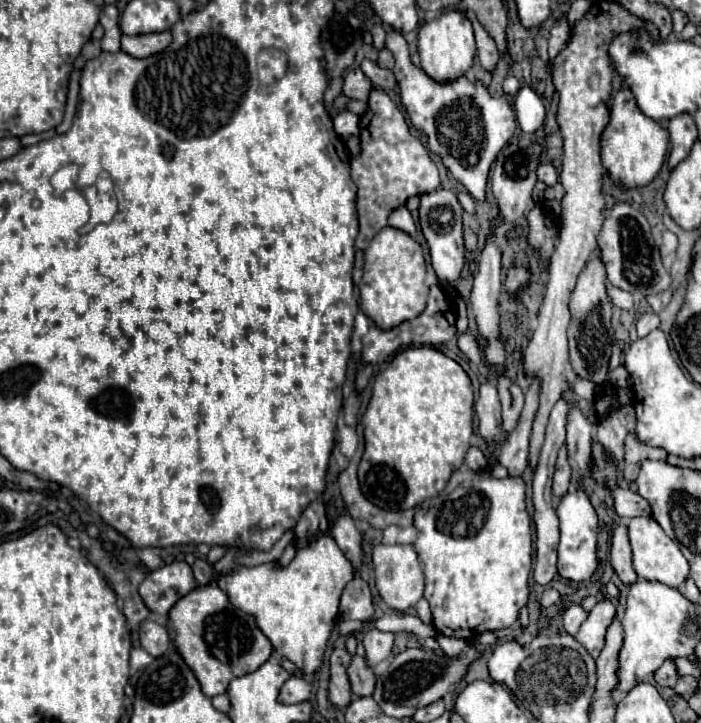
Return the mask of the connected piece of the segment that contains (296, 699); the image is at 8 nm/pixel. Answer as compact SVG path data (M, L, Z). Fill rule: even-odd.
M293 674L281 688L279 692L279 702L281 704L299 704L299 702L305 702L311 694L311 686L303 680L301 674Z

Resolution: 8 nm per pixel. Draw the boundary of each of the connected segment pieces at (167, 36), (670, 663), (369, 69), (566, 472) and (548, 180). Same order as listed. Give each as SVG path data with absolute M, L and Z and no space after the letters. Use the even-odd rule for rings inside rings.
M171 32L143 34L143 36L121 36L121 50L133 58L147 58L165 50L171 42Z
M667 658L667 660L663 662L663 666L661 666L659 670L655 670L653 678L655 678L657 686L669 686L669 688L673 688L678 681L678 671L677 664L675 664L675 658Z
M363 60L361 62L361 70L365 72L365 76L373 82L375 88L383 88L383 90L391 90L395 86L395 76L391 70L385 70L381 68L377 62L371 62L371 60Z
M563 446L559 450L559 458L557 458L557 464L555 464L555 476L553 476L553 494L555 496L567 494L569 478L571 478L571 468L567 464L567 448Z
M541 161L537 169L538 180L543 181L547 186L553 186L557 183L558 177L558 170L551 163Z

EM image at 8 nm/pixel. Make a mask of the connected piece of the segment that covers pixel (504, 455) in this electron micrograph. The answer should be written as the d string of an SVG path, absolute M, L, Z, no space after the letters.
M533 378L529 390L525 394L525 406L515 430L507 436L503 446L499 448L499 464L503 464L511 476L521 476L527 458L529 458L529 438L531 438L531 424L539 408L539 388L541 380Z

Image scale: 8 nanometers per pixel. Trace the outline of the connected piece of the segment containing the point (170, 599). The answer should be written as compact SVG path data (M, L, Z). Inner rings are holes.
M173 562L149 572L139 586L139 594L151 612L167 618L175 602L197 586L191 566L187 562Z

